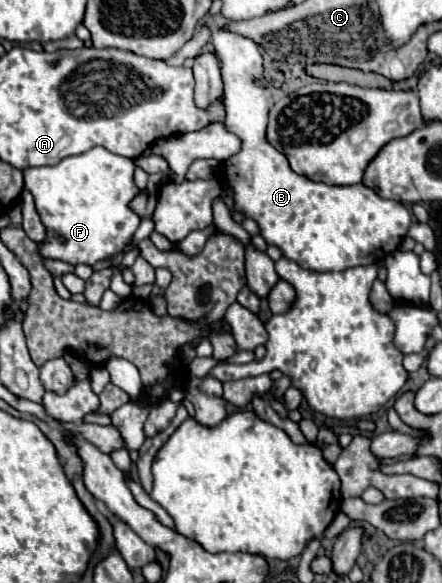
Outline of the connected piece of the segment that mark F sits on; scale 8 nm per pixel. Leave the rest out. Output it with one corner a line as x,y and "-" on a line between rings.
102,146
68,156
56,166
24,168
24,188
32,194
36,210
48,230
46,242
40,244
40,254
70,264
94,266
122,252
140,224
140,218
128,208
128,202
138,194
132,180
134,168
134,160
116,156

